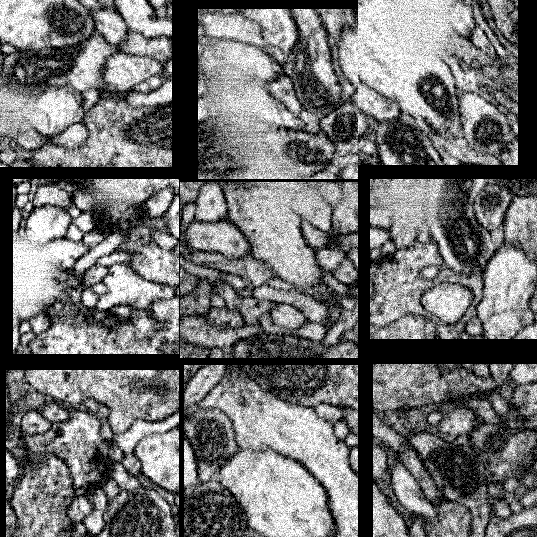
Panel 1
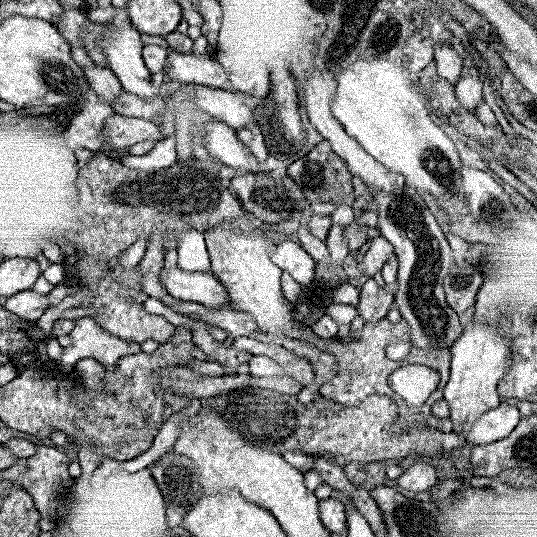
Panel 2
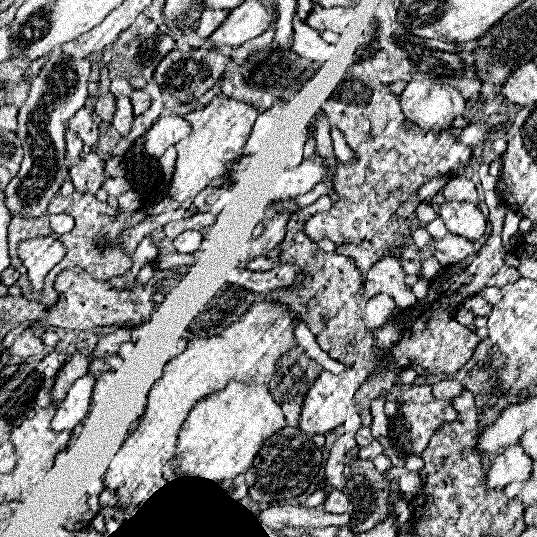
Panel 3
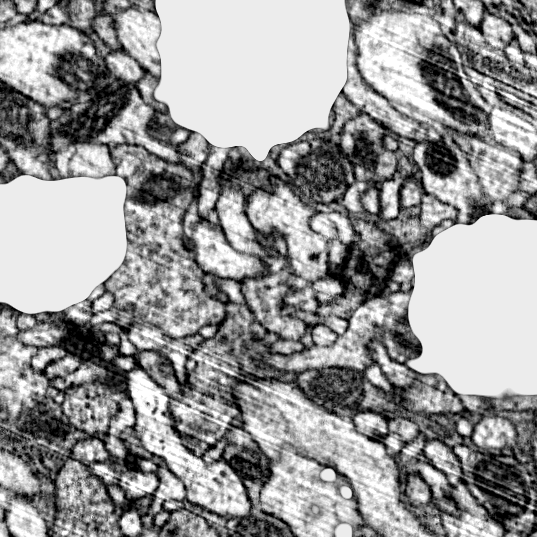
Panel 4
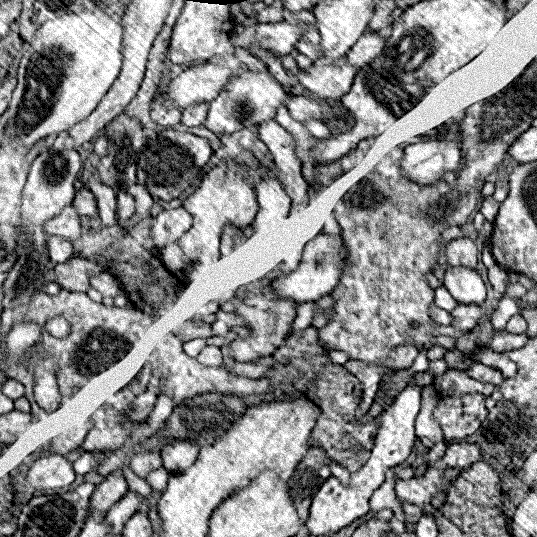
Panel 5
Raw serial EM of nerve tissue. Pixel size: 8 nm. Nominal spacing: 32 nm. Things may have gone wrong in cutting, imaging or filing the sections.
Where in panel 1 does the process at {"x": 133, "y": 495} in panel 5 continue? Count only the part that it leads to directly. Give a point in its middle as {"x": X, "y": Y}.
{"x": 407, "y": 490}

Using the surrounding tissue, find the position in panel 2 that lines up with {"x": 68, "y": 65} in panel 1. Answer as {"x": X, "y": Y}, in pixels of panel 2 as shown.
{"x": 63, "y": 125}

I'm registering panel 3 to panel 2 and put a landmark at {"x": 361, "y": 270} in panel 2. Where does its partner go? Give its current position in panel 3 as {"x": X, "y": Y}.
{"x": 101, "y": 144}

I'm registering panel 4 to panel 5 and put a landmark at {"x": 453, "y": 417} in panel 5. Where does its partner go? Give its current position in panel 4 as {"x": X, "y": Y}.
{"x": 96, "y": 409}

